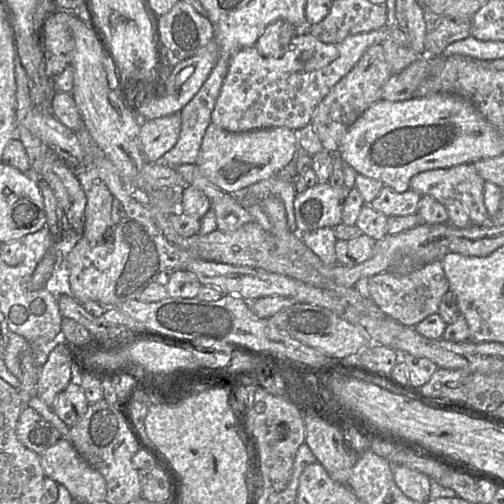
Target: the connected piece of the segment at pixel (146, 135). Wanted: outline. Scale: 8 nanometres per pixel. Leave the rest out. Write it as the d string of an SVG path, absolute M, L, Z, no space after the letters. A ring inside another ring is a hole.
M180 112L141 121L139 143L146 162L161 161L162 156L176 144L180 127Z

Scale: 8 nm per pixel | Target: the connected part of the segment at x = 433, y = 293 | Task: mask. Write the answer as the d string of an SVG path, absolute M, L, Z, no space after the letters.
M441 260L422 265L407 275L384 271L370 276L368 283L370 298L379 309L386 316L411 327L437 313L443 296L450 290Z

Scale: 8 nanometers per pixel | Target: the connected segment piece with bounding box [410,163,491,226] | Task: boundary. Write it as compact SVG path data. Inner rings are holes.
M469 163L420 172L411 178L410 190L421 196L431 196L443 205L447 200L458 200L467 209L472 225L487 226L491 217L484 205L484 183L485 180L477 173L473 163Z

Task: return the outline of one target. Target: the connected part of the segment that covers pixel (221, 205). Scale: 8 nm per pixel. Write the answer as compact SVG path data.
M225 193L219 200L211 200L211 208L216 215L217 228L222 232L234 231L252 221L252 216L230 193Z

